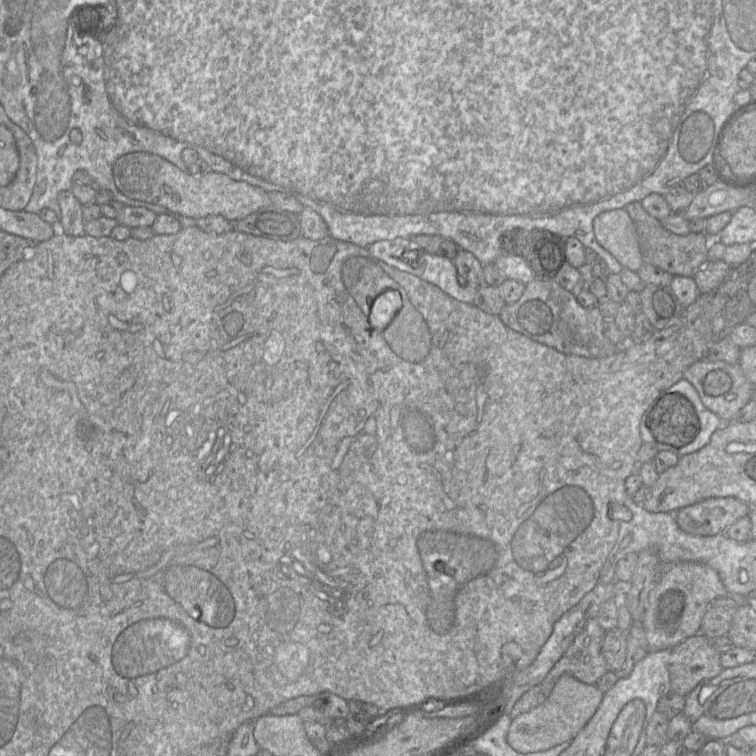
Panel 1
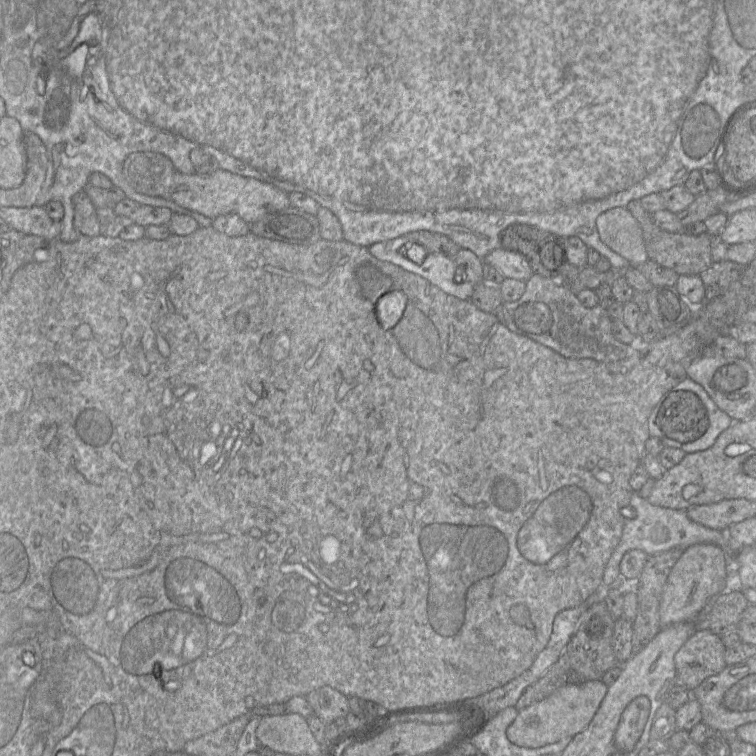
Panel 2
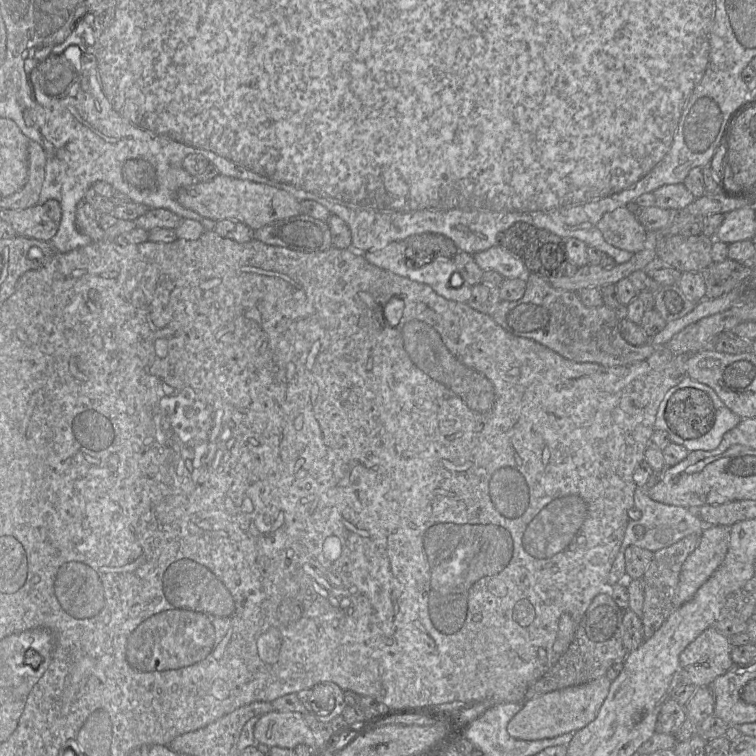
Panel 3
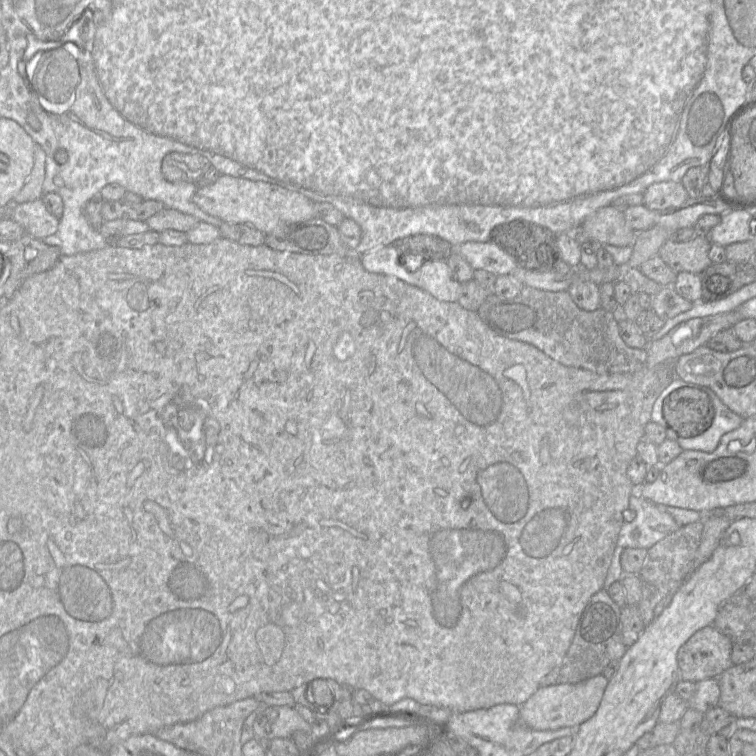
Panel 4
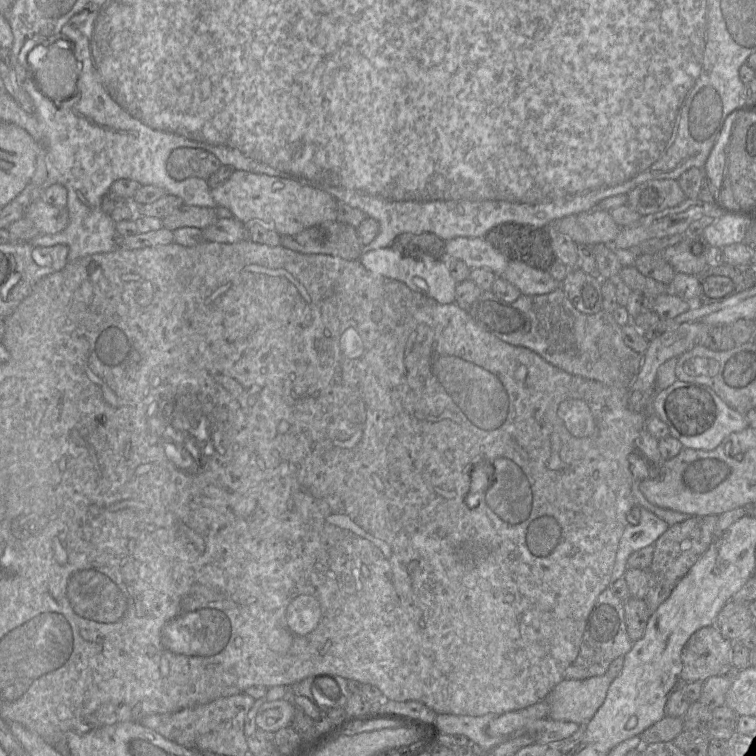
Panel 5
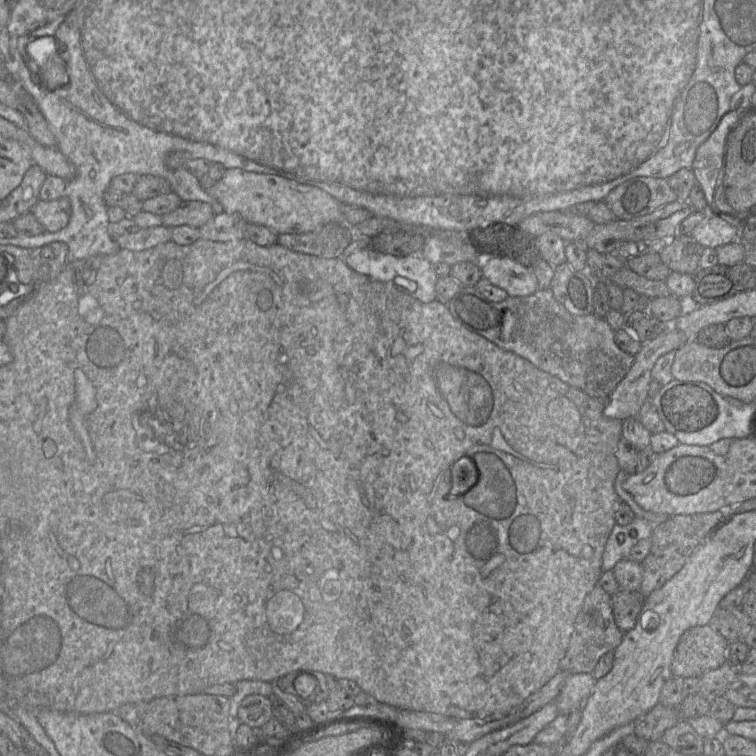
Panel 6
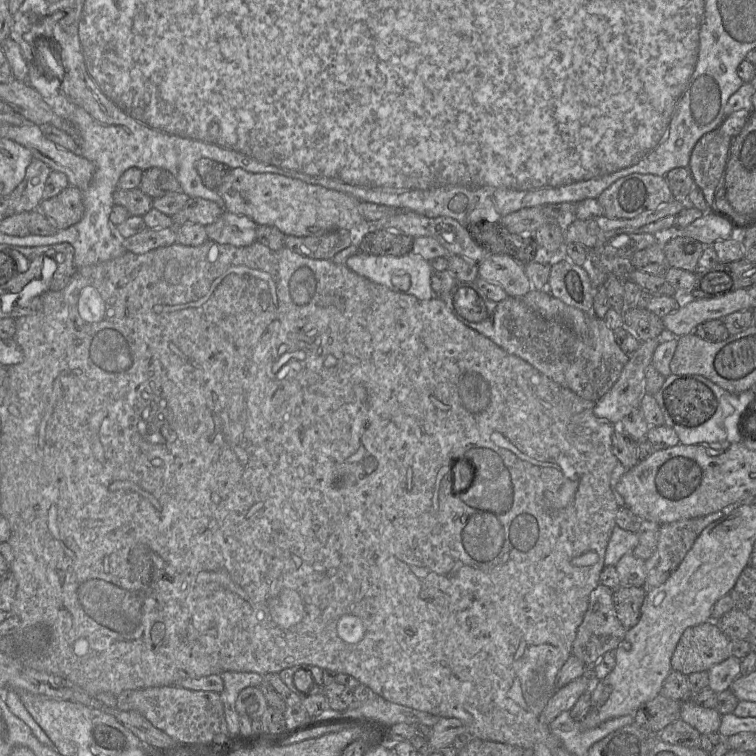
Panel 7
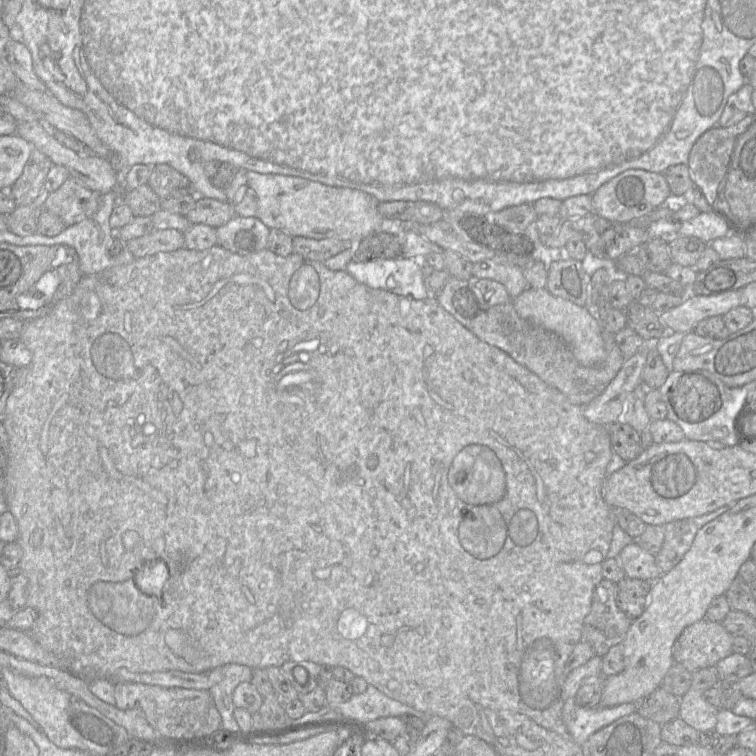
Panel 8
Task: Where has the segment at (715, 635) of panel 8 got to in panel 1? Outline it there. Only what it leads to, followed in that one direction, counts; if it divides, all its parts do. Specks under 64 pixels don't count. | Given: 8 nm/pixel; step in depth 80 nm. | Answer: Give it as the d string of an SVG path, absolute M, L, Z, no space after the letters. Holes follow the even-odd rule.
M701 632L683 640L671 649L668 660L671 691L686 697L699 683L714 678L724 669L721 653L713 646L712 640Z

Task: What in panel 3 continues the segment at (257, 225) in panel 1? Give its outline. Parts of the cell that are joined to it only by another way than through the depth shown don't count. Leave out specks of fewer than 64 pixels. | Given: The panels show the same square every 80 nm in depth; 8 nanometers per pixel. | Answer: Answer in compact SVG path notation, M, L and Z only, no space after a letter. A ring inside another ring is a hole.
M303 213L254 230L254 238L302 252L321 252L333 245L328 220L321 221Z

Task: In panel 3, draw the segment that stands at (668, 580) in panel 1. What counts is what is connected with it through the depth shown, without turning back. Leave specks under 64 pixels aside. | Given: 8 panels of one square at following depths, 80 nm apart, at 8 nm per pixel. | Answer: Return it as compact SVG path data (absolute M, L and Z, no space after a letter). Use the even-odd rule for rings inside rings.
M720 525L705 526L697 547L682 565L672 601L674 609L690 601L721 565L728 551L729 528Z

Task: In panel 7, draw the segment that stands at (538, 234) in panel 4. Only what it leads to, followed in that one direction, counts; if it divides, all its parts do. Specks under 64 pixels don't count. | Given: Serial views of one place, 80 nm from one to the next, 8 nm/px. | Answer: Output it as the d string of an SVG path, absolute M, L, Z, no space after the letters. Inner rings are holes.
M500 222L464 225L473 242L490 255L508 256L526 267L534 261L537 243L533 235L509 232Z

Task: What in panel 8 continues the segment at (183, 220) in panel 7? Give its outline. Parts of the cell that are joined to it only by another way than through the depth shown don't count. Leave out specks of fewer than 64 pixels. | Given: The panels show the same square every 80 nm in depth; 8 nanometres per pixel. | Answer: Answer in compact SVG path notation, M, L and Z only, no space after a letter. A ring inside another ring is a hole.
M198 197L195 207L185 217L192 224L206 224L218 228L236 216L234 208L227 201Z

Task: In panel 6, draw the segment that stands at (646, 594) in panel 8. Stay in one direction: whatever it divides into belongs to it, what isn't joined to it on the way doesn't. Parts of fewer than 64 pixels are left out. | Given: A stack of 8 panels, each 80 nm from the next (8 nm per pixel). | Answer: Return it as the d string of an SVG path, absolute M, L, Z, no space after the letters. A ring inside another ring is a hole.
M619 589L612 595L612 608L617 626L624 633L634 628L644 608L646 596L640 591Z

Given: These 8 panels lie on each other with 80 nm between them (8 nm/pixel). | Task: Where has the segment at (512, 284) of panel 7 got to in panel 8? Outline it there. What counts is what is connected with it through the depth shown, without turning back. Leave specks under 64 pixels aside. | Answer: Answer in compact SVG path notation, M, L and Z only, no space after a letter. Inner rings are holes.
M483 260L473 264L473 280L489 279L501 283L511 299L528 288L523 269L510 263Z

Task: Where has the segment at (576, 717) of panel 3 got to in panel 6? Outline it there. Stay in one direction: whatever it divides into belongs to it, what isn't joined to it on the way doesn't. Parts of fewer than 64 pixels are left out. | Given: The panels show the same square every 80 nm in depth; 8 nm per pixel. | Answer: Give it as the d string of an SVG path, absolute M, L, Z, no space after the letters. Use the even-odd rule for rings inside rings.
M592 673L570 674L565 685L554 701L559 714L568 715L570 712L583 708L597 682Z

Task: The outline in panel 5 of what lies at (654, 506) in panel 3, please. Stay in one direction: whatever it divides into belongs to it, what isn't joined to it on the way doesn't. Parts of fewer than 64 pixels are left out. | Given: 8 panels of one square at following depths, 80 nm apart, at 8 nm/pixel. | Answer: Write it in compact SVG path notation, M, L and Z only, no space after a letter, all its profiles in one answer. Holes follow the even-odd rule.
M638 507L641 513L640 521L636 525L627 524L623 530L610 583L624 577L627 570L627 560L632 553L654 545L656 540L669 528L669 525L655 514L643 507Z

